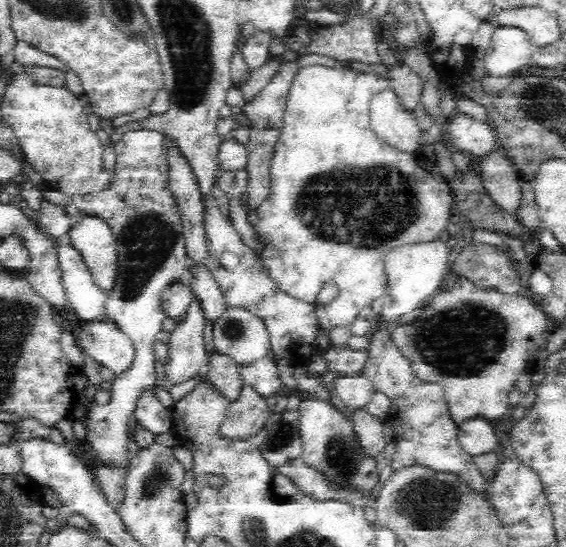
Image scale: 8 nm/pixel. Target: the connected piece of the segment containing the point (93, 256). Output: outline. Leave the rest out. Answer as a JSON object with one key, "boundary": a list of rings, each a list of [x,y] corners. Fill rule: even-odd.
{"boundary":[[[81,215],[79,223],[69,229],[69,243],[81,255],[81,261],[91,271],[95,285],[109,293],[117,279],[117,239],[101,217]]]}

